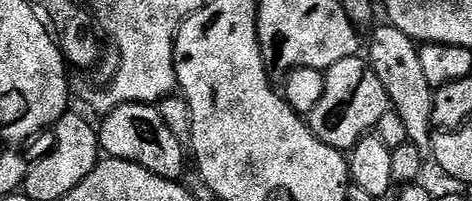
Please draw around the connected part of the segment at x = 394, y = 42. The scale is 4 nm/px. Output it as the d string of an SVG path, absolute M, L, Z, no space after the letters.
M383 24L372 35L368 61L388 93L391 108L397 113L404 124L407 142L418 148L424 161L431 160L431 141L434 136L434 126L431 121L434 88L428 85L421 69L419 46L415 40L408 37L402 30L390 24Z

